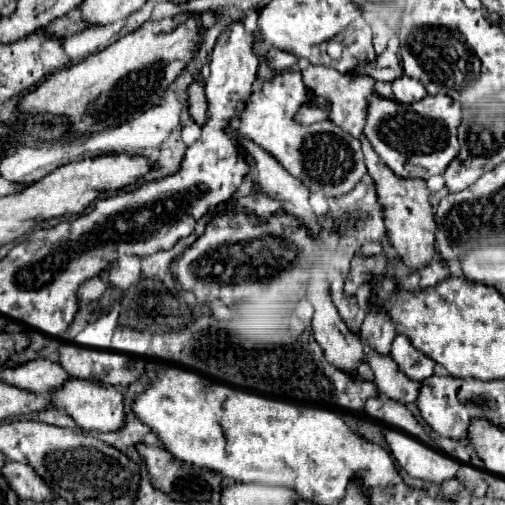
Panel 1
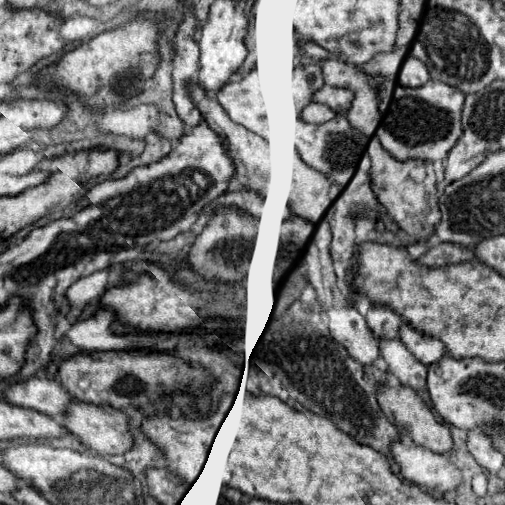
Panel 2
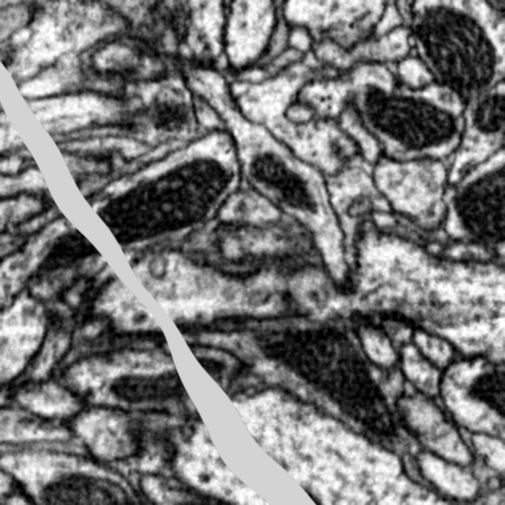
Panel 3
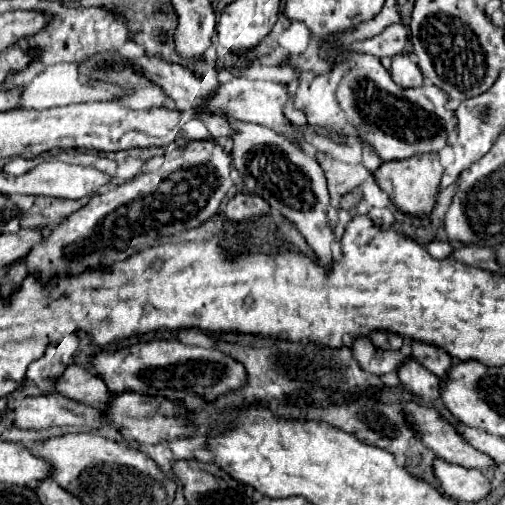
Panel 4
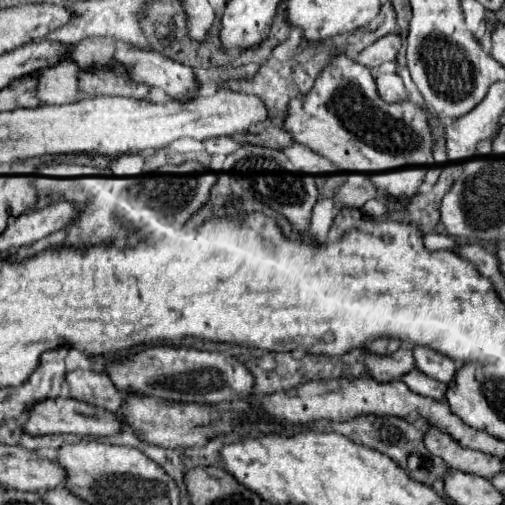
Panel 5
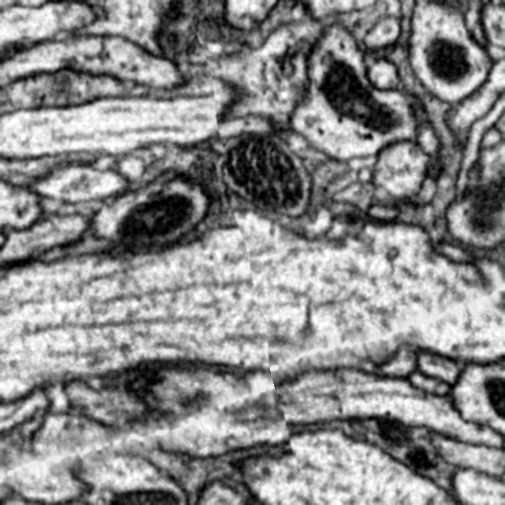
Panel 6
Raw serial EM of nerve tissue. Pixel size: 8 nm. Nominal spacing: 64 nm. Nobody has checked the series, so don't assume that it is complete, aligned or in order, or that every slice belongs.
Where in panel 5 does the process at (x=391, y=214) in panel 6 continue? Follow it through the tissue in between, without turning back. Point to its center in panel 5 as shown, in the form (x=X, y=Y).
(x=374, y=209)

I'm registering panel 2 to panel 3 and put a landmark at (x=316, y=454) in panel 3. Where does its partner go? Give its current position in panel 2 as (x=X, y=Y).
(x=313, y=465)

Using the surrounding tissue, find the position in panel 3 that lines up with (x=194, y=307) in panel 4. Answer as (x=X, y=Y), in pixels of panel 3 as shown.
(x=195, y=310)

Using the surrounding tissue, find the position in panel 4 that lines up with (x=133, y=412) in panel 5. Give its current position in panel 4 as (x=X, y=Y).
(x=134, y=409)

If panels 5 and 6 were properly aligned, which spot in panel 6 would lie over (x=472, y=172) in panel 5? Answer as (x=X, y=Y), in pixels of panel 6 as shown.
(x=471, y=181)

